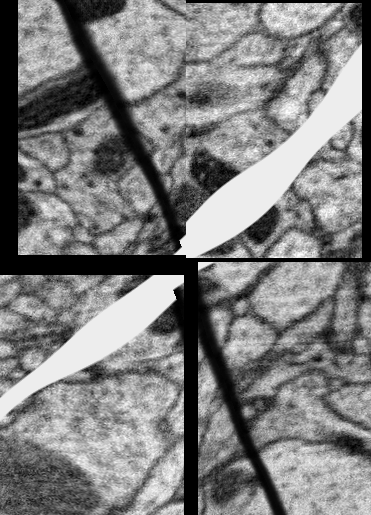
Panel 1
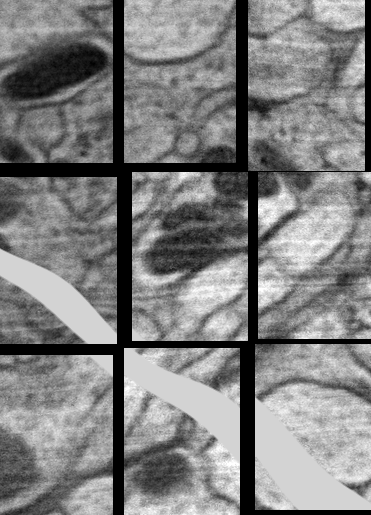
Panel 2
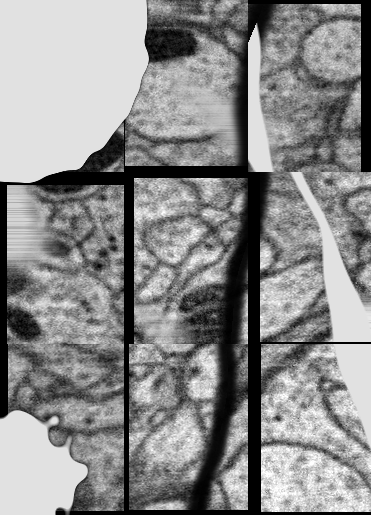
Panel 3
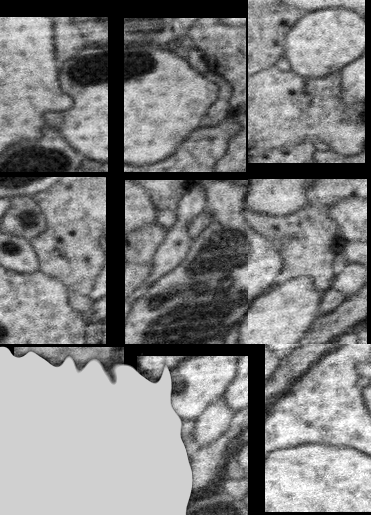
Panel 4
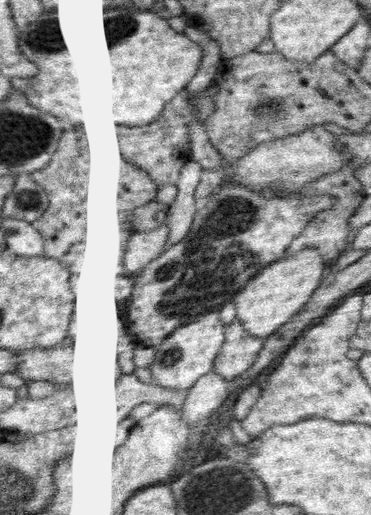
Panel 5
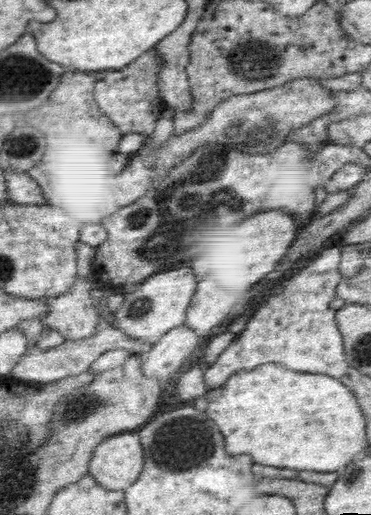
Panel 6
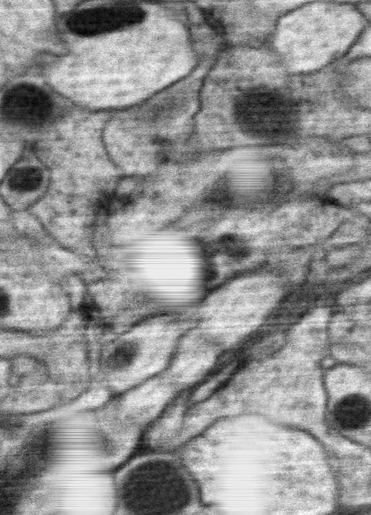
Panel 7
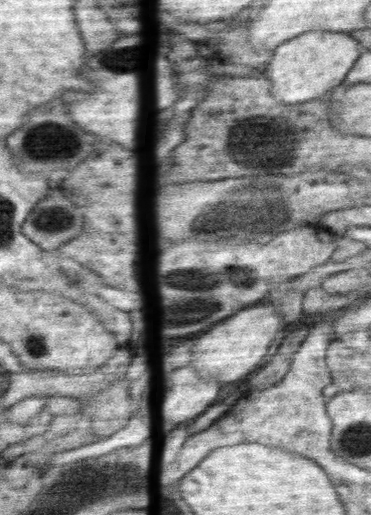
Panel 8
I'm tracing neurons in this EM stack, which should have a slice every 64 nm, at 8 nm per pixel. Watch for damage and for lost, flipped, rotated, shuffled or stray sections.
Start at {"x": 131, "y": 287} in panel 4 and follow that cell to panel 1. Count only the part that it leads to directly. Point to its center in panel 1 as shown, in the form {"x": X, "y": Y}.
{"x": 113, "y": 244}

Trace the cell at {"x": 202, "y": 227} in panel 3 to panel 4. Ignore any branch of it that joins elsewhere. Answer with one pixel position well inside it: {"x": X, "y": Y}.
{"x": 138, "y": 247}

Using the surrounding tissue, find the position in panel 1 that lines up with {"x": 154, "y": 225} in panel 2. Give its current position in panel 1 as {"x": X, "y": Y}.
{"x": 145, "y": 250}

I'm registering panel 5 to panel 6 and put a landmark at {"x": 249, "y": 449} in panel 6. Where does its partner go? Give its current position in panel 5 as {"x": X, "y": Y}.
{"x": 294, "y": 500}

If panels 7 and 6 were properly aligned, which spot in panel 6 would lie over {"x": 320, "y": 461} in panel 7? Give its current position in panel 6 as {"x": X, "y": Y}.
{"x": 341, "y": 403}

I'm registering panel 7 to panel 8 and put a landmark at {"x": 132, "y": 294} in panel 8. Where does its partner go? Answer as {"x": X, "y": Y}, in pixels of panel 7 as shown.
{"x": 82, "y": 256}

